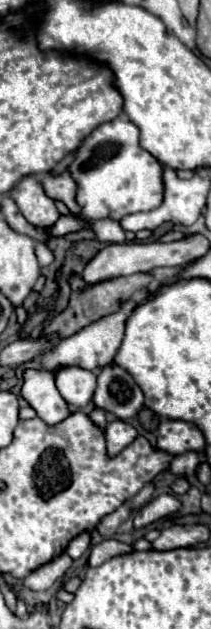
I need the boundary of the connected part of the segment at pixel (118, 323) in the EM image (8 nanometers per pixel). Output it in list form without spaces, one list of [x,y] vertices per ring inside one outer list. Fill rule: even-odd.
[[[151,287],[151,289],[145,289],[141,291],[141,295],[137,295],[137,299],[127,299],[125,303],[121,303],[119,311],[115,311],[113,315],[105,315],[101,319],[97,319],[97,323],[91,323],[89,327],[83,327],[81,331],[77,331],[77,335],[71,335],[67,339],[61,339],[53,351],[49,351],[47,355],[41,357],[41,363],[45,369],[49,371],[55,371],[57,367],[69,367],[69,365],[79,365],[83,369],[89,369],[89,371],[97,371],[109,363],[113,363],[119,347],[121,347],[121,341],[123,341],[123,335],[125,335],[125,323],[129,319],[129,315],[135,311],[135,307],[143,305],[145,301],[149,301],[151,297],[155,297],[155,291],[157,287]]]

